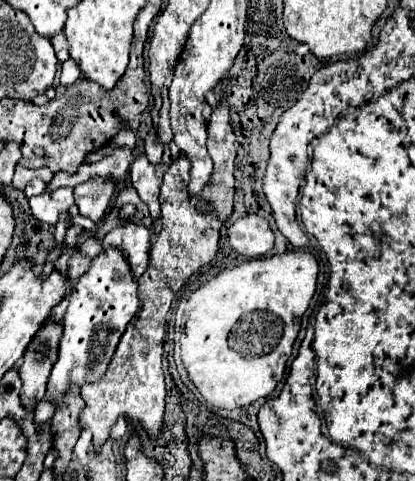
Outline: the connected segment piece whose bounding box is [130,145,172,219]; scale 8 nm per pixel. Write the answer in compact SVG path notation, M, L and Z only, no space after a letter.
M164 145L164 155L162 155L162 161L158 165L152 165L144 155L136 157L136 161L130 165L132 187L138 191L140 199L150 207L152 219L160 217L158 195L160 195L162 177L164 177L164 173L166 173L170 163L172 163L170 149L168 149L168 145Z

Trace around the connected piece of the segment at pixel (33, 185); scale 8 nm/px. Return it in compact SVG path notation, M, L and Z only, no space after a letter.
M36 178L31 180L24 188L24 193L26 197L30 198L32 196L40 195L44 192L47 183L43 180Z

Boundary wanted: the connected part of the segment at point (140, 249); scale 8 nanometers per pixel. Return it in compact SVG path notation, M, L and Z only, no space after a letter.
M124 223L122 227L112 229L104 241L102 241L104 249L106 247L120 247L130 261L132 267L132 275L140 277L150 261L150 229L146 227L138 227L134 223Z

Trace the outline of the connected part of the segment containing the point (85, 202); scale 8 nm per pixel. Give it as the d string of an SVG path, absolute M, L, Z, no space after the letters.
M90 177L86 183L74 187L74 199L80 209L80 215L90 217L98 223L100 217L106 215L114 191L116 183L104 177Z

